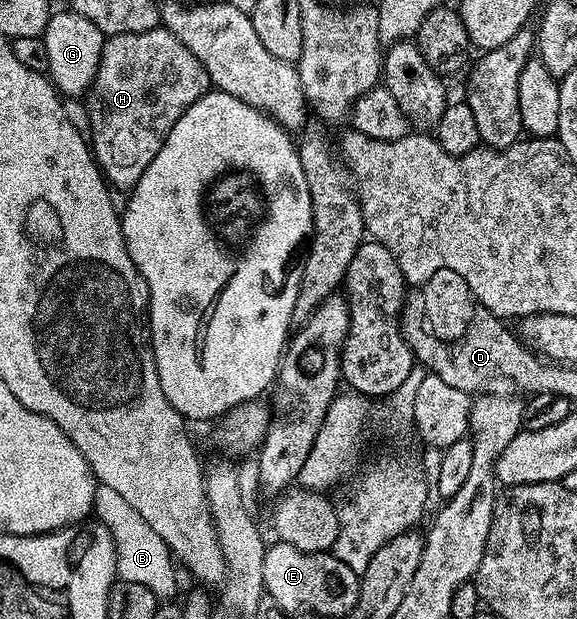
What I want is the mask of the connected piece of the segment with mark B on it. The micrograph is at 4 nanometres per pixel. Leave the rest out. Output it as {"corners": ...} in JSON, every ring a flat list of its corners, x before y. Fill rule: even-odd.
{"corners":[[98,483,94,488,93,514,97,522,103,523,108,533,112,533,118,566,117,578,121,581,132,581,136,585,144,585,159,597,173,596,170,594,174,591,176,560,171,555,168,545,160,537,160,533,156,533,156,529,152,529,152,525,148,525,148,521,144,521,144,517,140,517,140,513,136,513,136,509,132,509,132,505,124,501,124,497,120,497,120,493,108,489,108,485,103,483]]}

